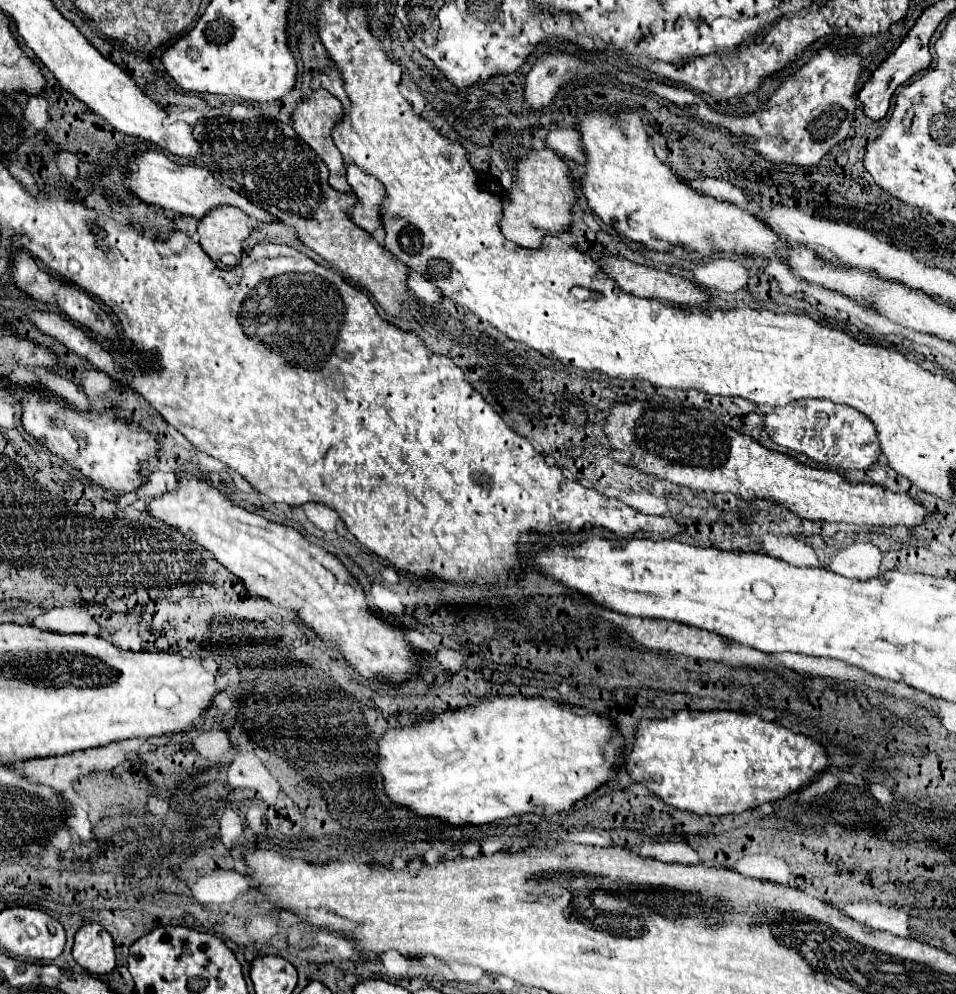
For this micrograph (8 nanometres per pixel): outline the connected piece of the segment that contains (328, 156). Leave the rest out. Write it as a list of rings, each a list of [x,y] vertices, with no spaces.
[[[317,89],[315,95],[311,99],[305,99],[303,103],[297,105],[295,113],[293,113],[293,127],[297,131],[297,135],[311,147],[315,149],[315,153],[323,159],[323,163],[327,165],[329,169],[329,183],[333,185],[333,189],[339,189],[341,193],[347,193],[351,191],[349,183],[345,181],[345,163],[343,163],[343,157],[339,153],[339,149],[335,147],[333,139],[331,139],[331,131],[333,131],[333,125],[337,125],[341,121],[341,115],[343,115],[343,107],[341,103],[331,95],[327,93],[325,89]]]

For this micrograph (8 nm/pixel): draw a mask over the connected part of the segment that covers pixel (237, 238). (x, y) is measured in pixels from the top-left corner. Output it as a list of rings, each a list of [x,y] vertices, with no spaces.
[[[219,207],[213,209],[207,217],[199,221],[199,245],[203,251],[213,259],[215,265],[225,268],[221,263],[221,257],[225,253],[235,255],[241,259],[243,255],[243,243],[249,239],[253,231],[251,219],[237,207]]]

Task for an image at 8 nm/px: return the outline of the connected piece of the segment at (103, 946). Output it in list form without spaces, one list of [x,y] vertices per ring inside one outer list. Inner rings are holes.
[[[97,923],[83,925],[75,935],[75,961],[93,975],[105,975],[115,969],[115,945],[111,935]]]

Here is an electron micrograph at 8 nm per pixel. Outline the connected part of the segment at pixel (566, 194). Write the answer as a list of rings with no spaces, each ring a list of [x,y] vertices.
[[[551,149],[529,151],[517,165],[515,187],[505,201],[501,231],[507,239],[527,249],[539,249],[545,235],[561,235],[571,227],[571,209],[577,203],[575,179],[567,163]]]

